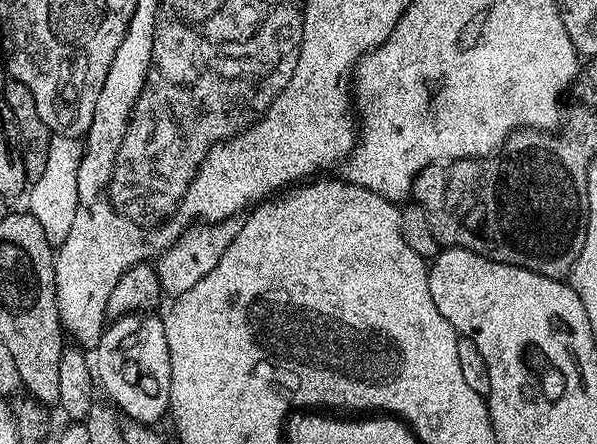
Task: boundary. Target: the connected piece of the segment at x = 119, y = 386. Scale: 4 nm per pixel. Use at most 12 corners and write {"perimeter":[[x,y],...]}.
{"perimeter":[[130,313],[101,332],[94,377],[127,420],[170,409],[163,320]]}

